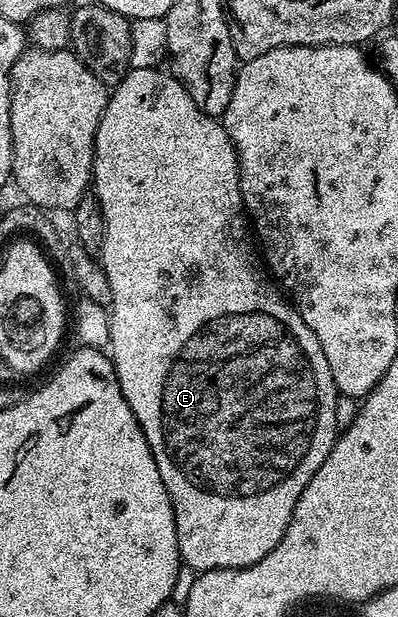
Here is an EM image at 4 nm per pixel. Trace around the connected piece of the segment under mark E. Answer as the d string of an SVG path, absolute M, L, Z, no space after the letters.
M158 67L131 69L126 73L118 85L110 90L95 136L93 195L99 200L103 212L101 264L112 289L109 356L121 383L121 395L125 395L125 403L129 403L153 451L157 471L161 471L161 483L165 483L165 491L169 491L177 527L180 562L194 571L244 569L265 559L265 555L269 555L269 551L281 543L289 527L293 507L297 507L297 499L301 499L301 491L305 491L317 467L325 463L329 451L335 445L337 390L329 371L329 363L325 359L325 351L321 351L321 343L317 343L317 335L309 331L298 311L288 304L284 294L272 284L268 274L261 268L261 257L256 242L249 236L249 221L245 216L243 196L239 190L239 160L226 127L222 120L205 115L202 107L193 103L183 84L170 72L162 71Z

